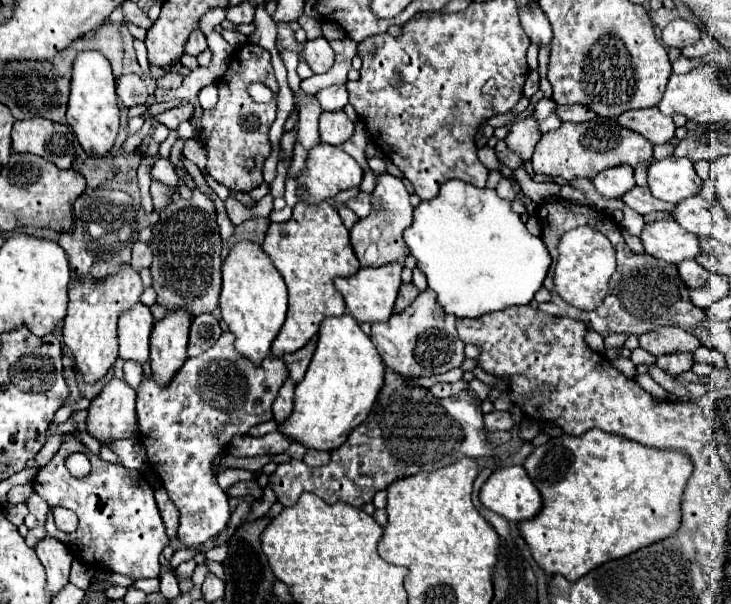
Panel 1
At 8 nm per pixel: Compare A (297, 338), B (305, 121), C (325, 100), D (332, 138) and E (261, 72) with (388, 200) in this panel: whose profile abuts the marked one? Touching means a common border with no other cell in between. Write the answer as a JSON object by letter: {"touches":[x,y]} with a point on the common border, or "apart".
{"A":{"touches":[353,250]},"B":"apart","C":"apart","D":"apart","E":"apart"}

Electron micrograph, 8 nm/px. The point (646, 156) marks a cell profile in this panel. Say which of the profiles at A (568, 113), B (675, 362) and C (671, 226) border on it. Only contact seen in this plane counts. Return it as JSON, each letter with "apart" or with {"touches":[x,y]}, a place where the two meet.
{"A":{"touches":[579,122]},"B":"apart","C":"apart"}

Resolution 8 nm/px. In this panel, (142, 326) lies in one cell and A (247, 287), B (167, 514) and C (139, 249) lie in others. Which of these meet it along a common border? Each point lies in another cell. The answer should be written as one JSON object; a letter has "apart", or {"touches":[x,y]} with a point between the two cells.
{"A":"apart","B":"apart","C":"apart"}

